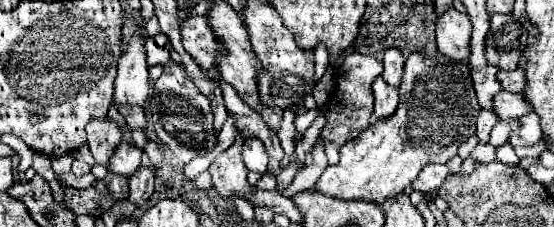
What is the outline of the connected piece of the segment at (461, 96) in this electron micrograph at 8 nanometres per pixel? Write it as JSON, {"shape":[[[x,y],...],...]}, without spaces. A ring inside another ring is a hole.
{"shape":[[[413,52],[407,56],[405,72],[399,86],[401,94],[405,94],[405,100],[399,102],[395,114],[391,114],[389,118],[381,118],[375,124],[369,124],[365,130],[361,130],[357,138],[351,138],[341,146],[341,160],[335,166],[325,168],[315,184],[317,192],[341,200],[371,200],[381,204],[385,198],[403,192],[427,164],[445,164],[457,154],[459,144],[475,134],[481,106],[475,96],[469,62],[463,60],[439,64],[439,60],[441,58],[431,58],[421,52]]]}

